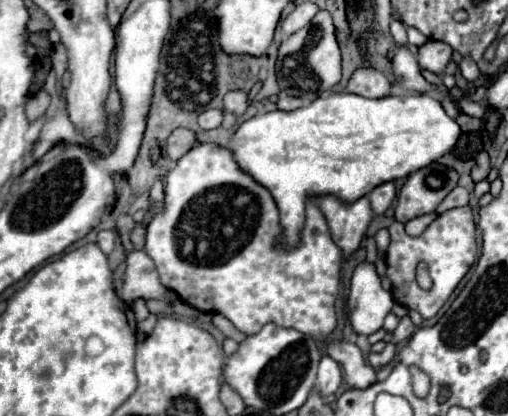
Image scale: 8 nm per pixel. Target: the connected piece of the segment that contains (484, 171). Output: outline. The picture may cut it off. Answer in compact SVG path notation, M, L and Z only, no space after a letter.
M481 152L481 154L477 156L477 160L475 160L475 166L473 166L473 170L471 170L471 176L473 176L475 182L479 182L479 180L485 180L485 178L487 178L489 170L491 170L491 166L489 166L489 156L487 156L487 152Z

